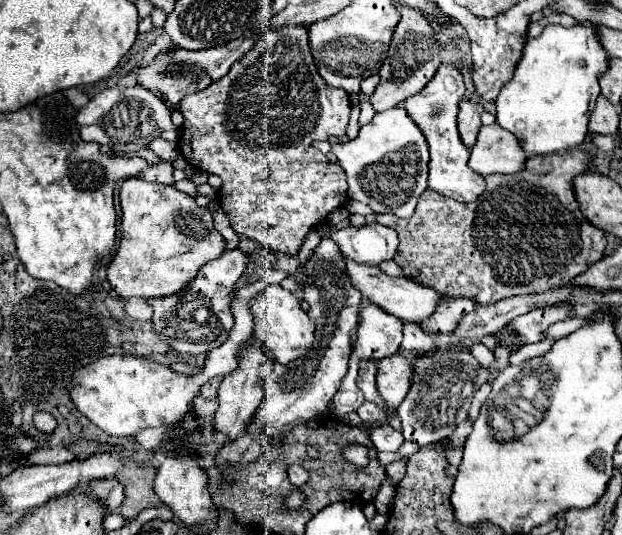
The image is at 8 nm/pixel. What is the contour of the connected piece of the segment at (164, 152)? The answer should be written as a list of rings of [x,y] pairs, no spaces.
[[[156,137],[156,141],[152,141],[148,147],[164,161],[174,161],[180,155],[178,149],[176,149],[176,143],[168,143],[168,141],[160,139],[160,137]]]

